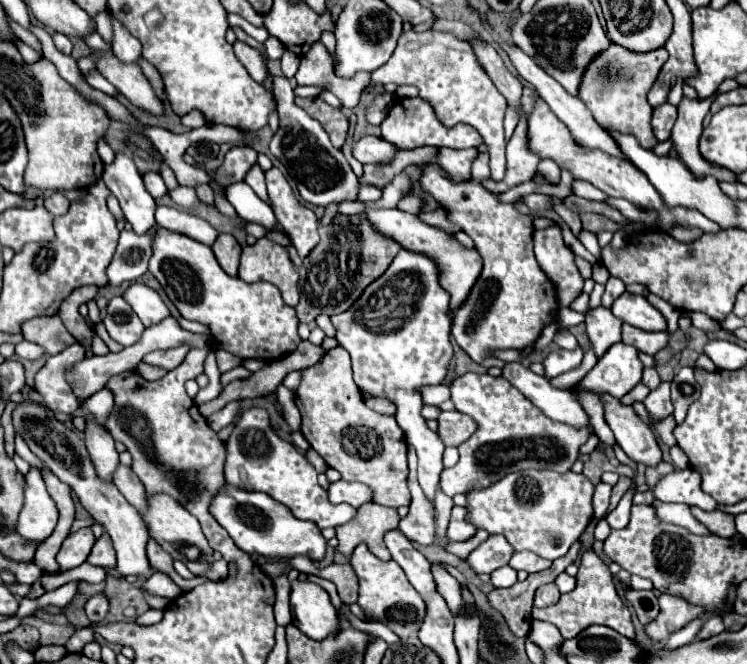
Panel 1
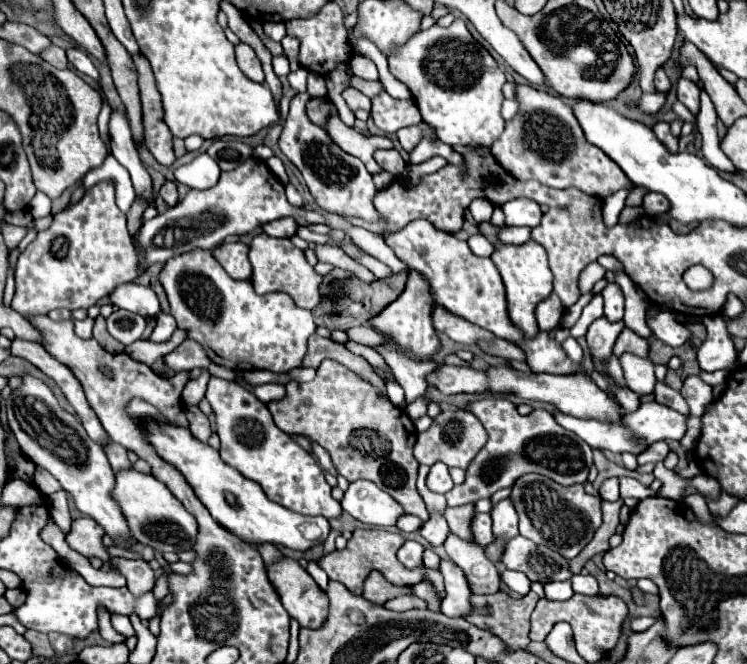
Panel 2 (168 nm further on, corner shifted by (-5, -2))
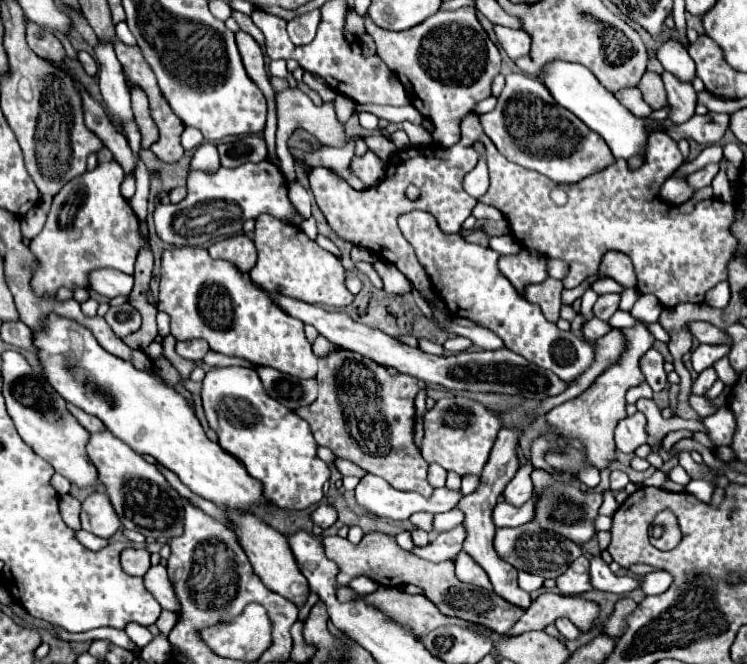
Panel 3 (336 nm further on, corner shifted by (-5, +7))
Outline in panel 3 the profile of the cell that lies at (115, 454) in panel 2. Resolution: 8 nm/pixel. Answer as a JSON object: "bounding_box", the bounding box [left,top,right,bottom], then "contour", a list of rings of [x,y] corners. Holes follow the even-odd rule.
{"bounding_box":[67,405,107,433],"contour":[[[67,405],[67,409],[77,417],[77,421],[81,421],[83,423],[83,427],[89,431],[89,433],[101,433],[101,431],[105,431],[107,427],[103,425],[103,421],[99,421],[97,417],[93,417],[93,415],[89,415],[89,413],[85,413],[83,409],[79,409],[79,407],[75,407],[75,405]]]}

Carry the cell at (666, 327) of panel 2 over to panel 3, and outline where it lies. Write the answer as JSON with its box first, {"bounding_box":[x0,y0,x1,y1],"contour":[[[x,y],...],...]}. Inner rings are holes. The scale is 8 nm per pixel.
{"bounding_box":[687,321,731,343],"contour":[[[693,321],[687,325],[687,329],[695,339],[699,339],[699,343],[731,343],[723,329],[717,329],[707,321]]]}

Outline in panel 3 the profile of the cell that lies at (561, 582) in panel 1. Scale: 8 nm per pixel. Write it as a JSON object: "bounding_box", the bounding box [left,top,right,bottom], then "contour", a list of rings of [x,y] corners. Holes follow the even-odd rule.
{"bounding_box":[591,557,639,593],"contour":[[[601,557],[591,559],[591,585],[601,591],[611,591],[611,593],[629,593],[639,587],[639,579],[633,579],[629,575],[615,575],[611,573],[609,565]]]}

